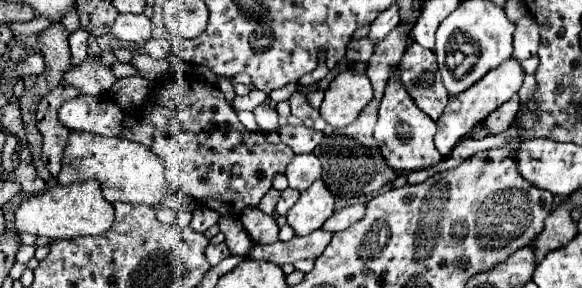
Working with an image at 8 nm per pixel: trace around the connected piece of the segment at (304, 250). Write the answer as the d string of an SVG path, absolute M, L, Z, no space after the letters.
M316 230L308 236L294 236L288 242L274 242L274 244L256 244L252 248L252 252L248 254L248 258L254 260L268 260L274 262L278 266L286 264L286 262L296 262L296 260L304 260L304 258L312 258L316 260L324 248L328 246L332 234L324 232L324 230Z

